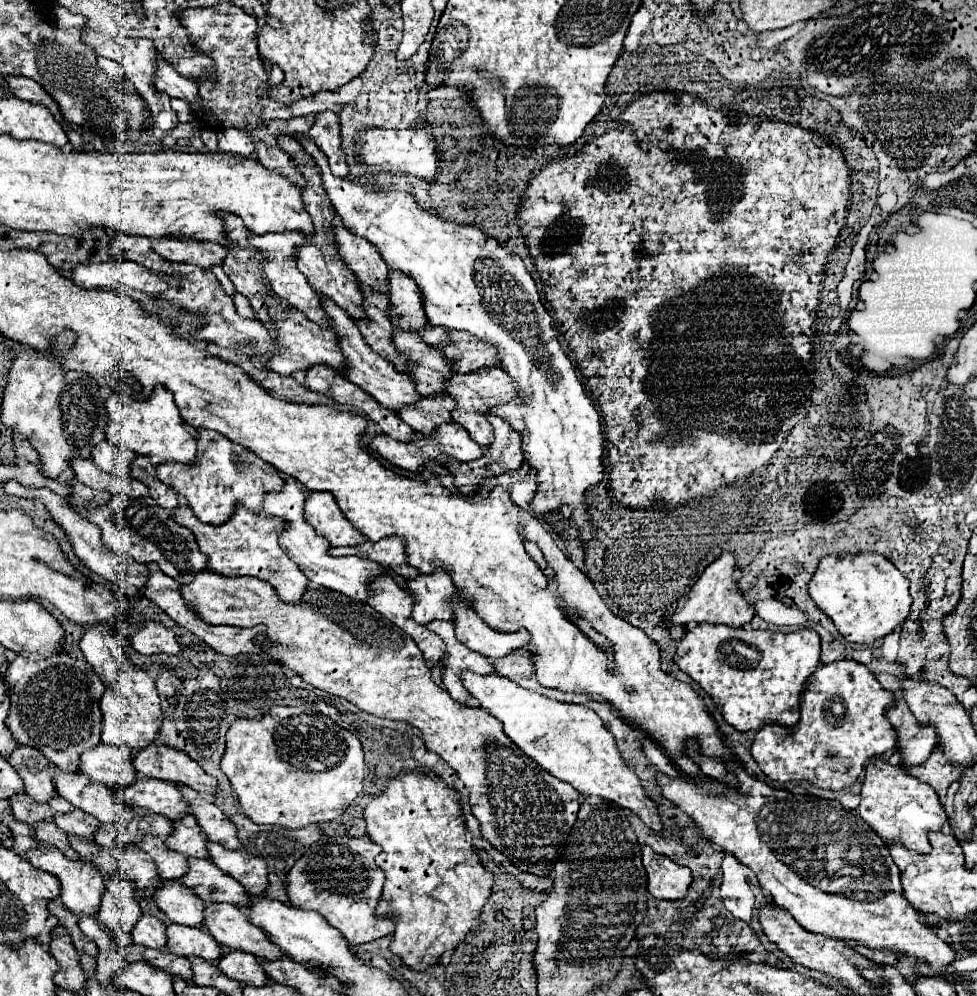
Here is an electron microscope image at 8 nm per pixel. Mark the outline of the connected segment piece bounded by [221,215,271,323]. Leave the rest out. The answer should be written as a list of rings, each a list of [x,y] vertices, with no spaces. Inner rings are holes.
[[[221,215],[221,217],[225,219],[227,237],[235,243],[235,247],[229,247],[229,255],[227,255],[225,263],[223,263],[223,271],[225,271],[227,277],[233,281],[235,289],[251,301],[251,305],[253,305],[253,309],[255,309],[255,313],[257,313],[257,319],[261,319],[261,321],[265,323],[265,319],[267,319],[267,297],[269,297],[269,289],[271,289],[271,287],[269,287],[269,281],[267,281],[265,273],[263,273],[265,257],[259,255],[257,249],[249,243],[251,231],[243,225],[241,219],[237,219],[235,215]]]

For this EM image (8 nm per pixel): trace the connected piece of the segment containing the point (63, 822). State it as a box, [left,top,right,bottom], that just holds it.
[53,809,101,843]

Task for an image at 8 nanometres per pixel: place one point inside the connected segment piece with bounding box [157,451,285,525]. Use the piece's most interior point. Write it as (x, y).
(213, 489)

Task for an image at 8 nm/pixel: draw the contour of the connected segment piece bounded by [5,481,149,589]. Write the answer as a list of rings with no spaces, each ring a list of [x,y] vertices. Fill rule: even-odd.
[[[7,481],[7,483],[5,483],[5,491],[7,491],[9,495],[17,495],[17,497],[25,497],[25,499],[41,499],[41,501],[45,503],[47,511],[51,513],[53,521],[57,521],[57,523],[65,529],[65,533],[67,533],[67,537],[69,537],[69,541],[71,541],[71,545],[73,545],[75,555],[77,555],[93,573],[97,573],[97,575],[101,575],[103,579],[107,579],[107,581],[111,581],[111,583],[117,583],[117,585],[125,585],[125,587],[127,587],[127,585],[133,585],[133,587],[137,587],[137,589],[145,587],[145,581],[147,581],[147,575],[149,575],[147,565],[137,563],[137,561],[135,561],[133,557],[129,557],[127,553],[115,553],[109,545],[105,545],[103,539],[101,539],[101,529],[99,529],[97,525],[89,523],[83,515],[77,515],[77,511],[73,511],[73,507],[69,507],[69,501],[67,501],[67,499],[55,495],[55,493],[49,491],[49,489],[25,489],[25,487],[19,485],[17,481]]]

